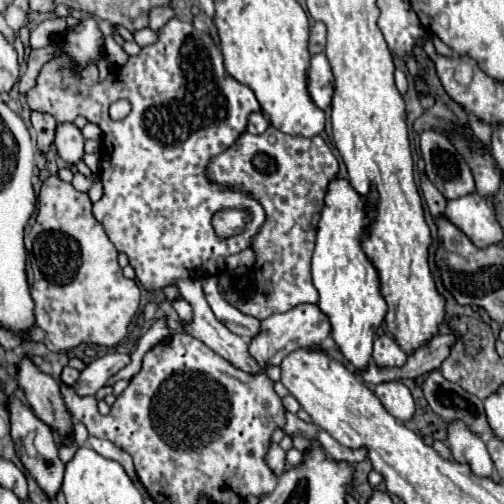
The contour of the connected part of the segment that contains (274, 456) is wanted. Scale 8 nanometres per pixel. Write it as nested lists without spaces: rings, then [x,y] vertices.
[[[272,442],[268,448],[268,454],[266,454],[266,464],[268,464],[268,468],[276,474],[276,476],[280,476],[282,472],[285,470],[286,464],[286,452],[280,447],[278,443]]]

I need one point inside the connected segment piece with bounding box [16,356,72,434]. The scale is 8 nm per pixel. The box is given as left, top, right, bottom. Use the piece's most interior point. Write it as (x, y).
(41, 390)

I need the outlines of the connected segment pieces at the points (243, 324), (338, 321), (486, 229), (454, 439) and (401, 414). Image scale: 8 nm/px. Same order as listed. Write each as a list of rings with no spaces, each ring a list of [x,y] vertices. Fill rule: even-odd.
[[[208,276],[202,280],[202,288],[204,288],[204,294],[206,294],[206,300],[214,312],[214,316],[224,324],[228,326],[228,330],[232,330],[234,334],[250,340],[252,336],[258,334],[258,318],[252,318],[252,316],[246,316],[242,314],[238,308],[234,308],[232,304],[228,304],[220,290],[218,290],[218,278],[216,276]]]
[[[336,178],[330,182],[326,204],[316,234],[316,248],[312,254],[312,282],[320,294],[318,308],[332,326],[334,338],[342,358],[354,368],[364,370],[372,358],[372,340],[386,316],[386,302],[380,296],[378,274],[372,262],[360,248],[364,226],[370,222],[364,214],[366,200],[356,194],[348,180]]]
[[[476,192],[464,198],[450,200],[444,216],[454,222],[480,248],[502,242],[502,228],[490,204]]]
[[[448,422],[448,446],[456,462],[468,464],[478,476],[492,476],[494,464],[484,440],[476,432],[468,430],[464,422]]]
[[[382,382],[376,386],[374,394],[382,402],[382,406],[400,422],[406,422],[414,414],[414,398],[410,390],[402,382]]]

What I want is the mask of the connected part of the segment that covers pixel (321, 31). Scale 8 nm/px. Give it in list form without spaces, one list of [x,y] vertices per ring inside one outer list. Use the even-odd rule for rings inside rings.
[[[316,22],[310,28],[310,40],[308,40],[308,52],[310,54],[320,54],[324,52],[326,46],[326,26],[322,22]]]

